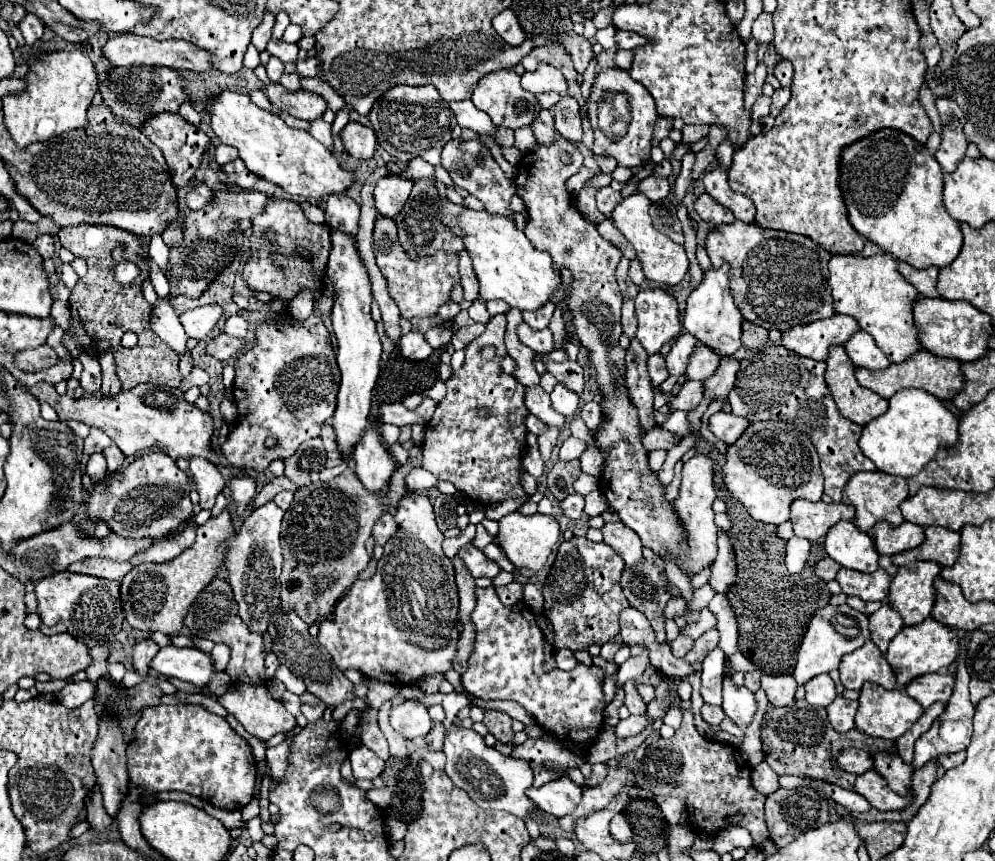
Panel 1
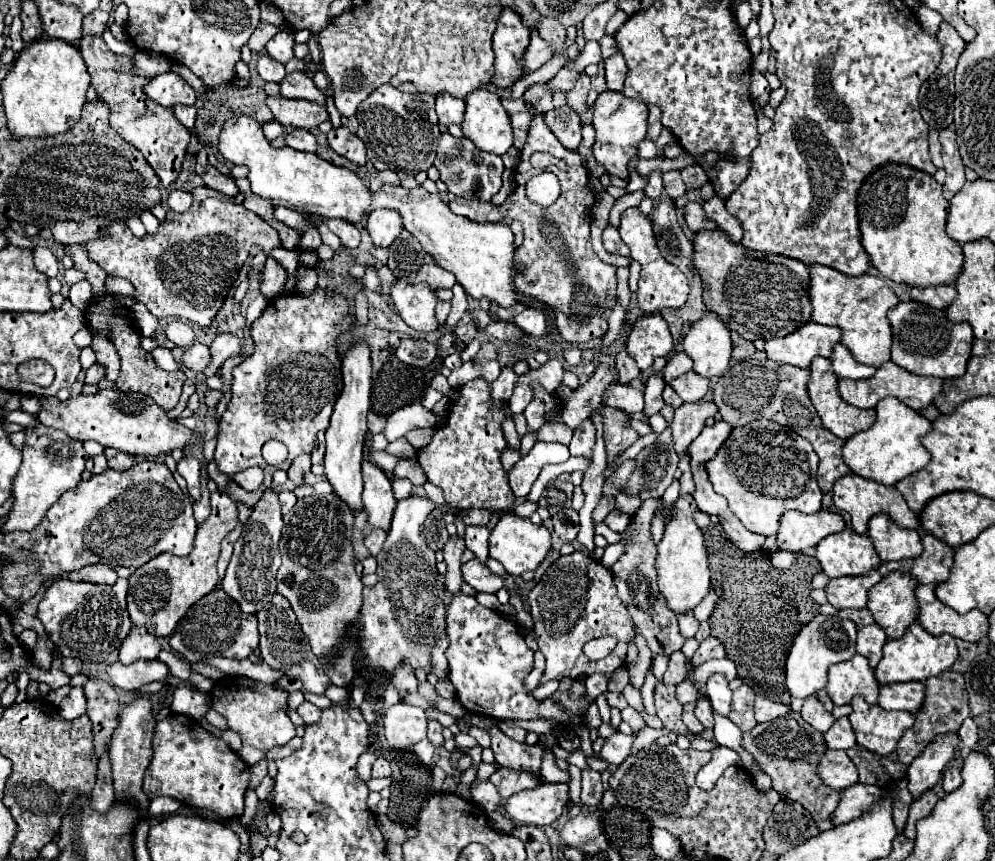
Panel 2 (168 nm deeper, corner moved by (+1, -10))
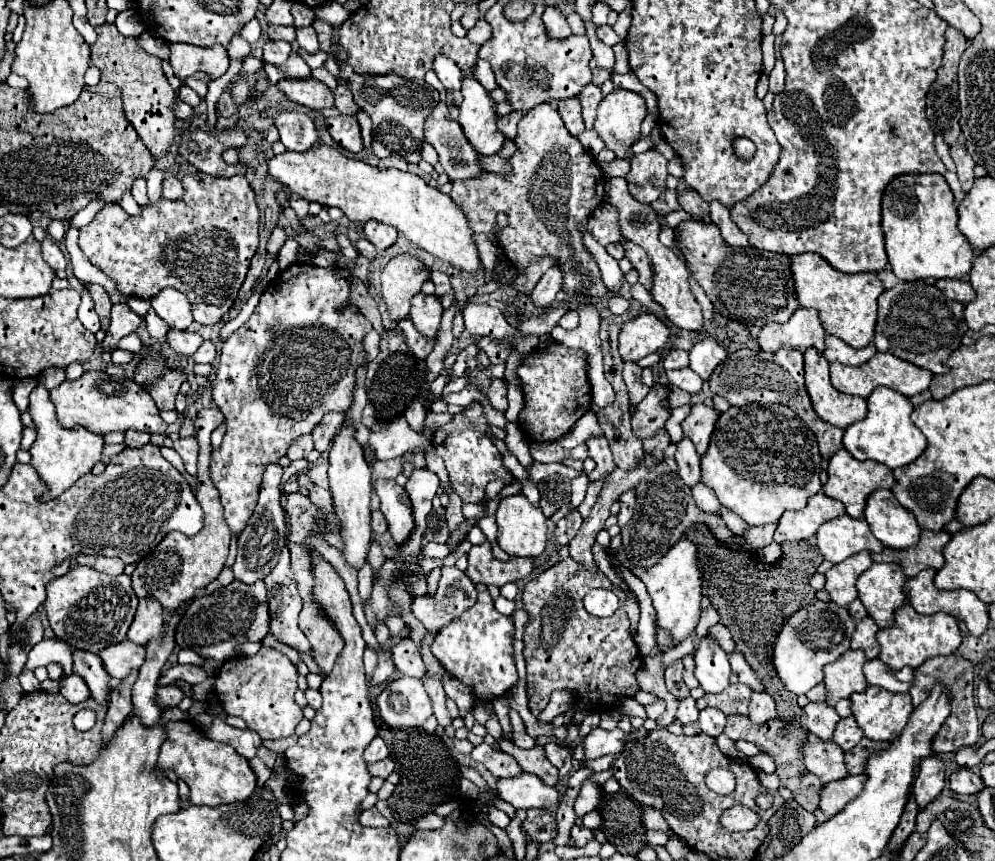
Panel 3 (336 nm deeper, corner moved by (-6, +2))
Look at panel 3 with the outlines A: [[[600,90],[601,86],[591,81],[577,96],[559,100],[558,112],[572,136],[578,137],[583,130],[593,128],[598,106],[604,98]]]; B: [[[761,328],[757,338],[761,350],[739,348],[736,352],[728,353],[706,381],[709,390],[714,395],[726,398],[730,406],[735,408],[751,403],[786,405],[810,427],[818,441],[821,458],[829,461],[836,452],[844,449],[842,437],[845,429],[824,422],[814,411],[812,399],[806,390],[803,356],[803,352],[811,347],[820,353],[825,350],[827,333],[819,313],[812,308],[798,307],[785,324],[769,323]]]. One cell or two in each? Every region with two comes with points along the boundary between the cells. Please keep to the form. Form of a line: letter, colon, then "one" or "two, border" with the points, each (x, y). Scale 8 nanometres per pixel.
A: two, border (577, 96), (581, 112), (585, 128)
B: two, border (761, 350), (775, 351), (780, 348), (793, 348), (802, 353)

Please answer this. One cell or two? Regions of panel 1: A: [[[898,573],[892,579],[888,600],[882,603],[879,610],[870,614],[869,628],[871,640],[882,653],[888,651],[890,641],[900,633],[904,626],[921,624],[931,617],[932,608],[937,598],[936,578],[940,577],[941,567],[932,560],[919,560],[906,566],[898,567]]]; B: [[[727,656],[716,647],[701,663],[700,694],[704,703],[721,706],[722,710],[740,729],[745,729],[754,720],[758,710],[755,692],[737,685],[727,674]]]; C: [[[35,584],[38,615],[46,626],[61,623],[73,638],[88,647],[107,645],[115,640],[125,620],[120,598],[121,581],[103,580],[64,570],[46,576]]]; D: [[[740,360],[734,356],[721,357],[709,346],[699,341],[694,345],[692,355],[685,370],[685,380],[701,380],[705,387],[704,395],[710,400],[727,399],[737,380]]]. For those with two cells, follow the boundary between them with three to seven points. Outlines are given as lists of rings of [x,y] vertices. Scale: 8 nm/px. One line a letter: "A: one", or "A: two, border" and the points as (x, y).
A: two, border (887, 601), (900, 615), (905, 624)
B: two, border (727, 675), (722, 680), (720, 691), (721, 705)
C: one
D: two, border (721, 357), (715, 372), (702, 380)

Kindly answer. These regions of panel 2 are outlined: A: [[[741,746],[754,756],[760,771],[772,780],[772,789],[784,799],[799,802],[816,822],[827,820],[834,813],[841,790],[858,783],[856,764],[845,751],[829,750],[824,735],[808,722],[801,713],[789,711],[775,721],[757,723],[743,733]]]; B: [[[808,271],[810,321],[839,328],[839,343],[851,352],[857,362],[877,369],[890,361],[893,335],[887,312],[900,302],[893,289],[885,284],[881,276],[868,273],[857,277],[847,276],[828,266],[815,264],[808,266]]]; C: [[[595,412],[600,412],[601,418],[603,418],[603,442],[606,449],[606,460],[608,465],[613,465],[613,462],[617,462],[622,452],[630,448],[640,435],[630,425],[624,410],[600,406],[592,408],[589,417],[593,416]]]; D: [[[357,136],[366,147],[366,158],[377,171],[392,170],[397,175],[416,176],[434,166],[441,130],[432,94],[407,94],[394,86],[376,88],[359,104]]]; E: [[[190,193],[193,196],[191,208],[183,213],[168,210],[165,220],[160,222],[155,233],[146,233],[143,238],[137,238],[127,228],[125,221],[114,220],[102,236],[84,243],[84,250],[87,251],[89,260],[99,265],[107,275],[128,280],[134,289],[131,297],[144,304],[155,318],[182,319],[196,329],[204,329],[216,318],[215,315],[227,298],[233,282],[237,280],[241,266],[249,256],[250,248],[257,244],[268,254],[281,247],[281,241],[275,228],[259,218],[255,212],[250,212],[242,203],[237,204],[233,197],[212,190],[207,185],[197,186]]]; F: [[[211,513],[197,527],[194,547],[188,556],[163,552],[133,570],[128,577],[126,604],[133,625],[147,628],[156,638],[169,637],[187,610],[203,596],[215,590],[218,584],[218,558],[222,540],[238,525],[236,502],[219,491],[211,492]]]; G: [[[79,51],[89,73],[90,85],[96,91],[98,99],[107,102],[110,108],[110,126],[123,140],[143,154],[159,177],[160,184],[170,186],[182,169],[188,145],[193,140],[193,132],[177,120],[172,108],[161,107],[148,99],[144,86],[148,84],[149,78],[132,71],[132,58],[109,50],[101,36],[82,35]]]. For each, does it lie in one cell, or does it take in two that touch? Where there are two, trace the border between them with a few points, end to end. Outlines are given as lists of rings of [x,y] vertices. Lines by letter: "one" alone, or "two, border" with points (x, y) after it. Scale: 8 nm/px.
A: two, border (828, 749), (818, 761), (816, 774), (839, 793)
B: one
C: one
D: one
E: one
F: one
G: one

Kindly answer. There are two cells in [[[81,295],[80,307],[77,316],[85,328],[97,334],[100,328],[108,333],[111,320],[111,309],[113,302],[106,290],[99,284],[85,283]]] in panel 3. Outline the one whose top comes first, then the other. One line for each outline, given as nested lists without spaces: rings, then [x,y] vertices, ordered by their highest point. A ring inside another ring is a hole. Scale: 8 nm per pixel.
[[[85,283],[87,289],[90,291],[90,295],[93,301],[93,310],[99,316],[101,323],[101,329],[104,330],[104,333],[108,333],[111,320],[111,309],[113,302],[109,294],[106,293],[106,290],[99,286],[99,284]]]
[[[85,287],[83,290],[77,316],[80,322],[82,322],[82,325],[84,325],[89,332],[96,335],[101,328],[99,316],[95,310],[93,310],[93,301],[89,289]]]

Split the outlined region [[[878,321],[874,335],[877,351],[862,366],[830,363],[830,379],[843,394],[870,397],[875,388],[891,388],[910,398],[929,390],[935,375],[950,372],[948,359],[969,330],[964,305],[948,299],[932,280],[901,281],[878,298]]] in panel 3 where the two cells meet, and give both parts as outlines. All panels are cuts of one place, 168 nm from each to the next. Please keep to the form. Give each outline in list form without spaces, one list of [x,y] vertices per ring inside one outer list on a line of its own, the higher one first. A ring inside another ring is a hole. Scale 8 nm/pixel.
[[[932,280],[901,281],[898,285],[885,290],[878,298],[878,321],[874,335],[874,346],[877,351],[889,353],[909,364],[930,370],[934,375],[943,375],[950,372],[948,359],[954,350],[961,345],[964,333],[969,330],[964,318],[964,305],[948,299],[941,293]]]
[[[876,351],[876,354],[870,358],[869,362],[862,366],[845,366],[840,362],[830,363],[830,379],[834,388],[843,394],[859,396],[860,398],[870,397],[875,388],[891,388],[910,398],[929,390],[931,380],[934,378],[933,372],[925,370],[920,366],[909,364],[905,360],[900,360],[889,353]]]

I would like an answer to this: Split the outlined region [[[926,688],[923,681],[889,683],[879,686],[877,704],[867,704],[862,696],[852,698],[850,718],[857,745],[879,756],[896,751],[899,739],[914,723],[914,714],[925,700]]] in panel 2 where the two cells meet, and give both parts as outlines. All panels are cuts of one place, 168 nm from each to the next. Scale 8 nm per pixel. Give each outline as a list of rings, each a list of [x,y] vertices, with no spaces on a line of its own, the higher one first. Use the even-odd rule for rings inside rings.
[[[923,681],[889,683],[879,686],[877,705],[887,711],[907,711],[915,714],[925,700]]]
[[[862,696],[852,698],[850,718],[857,745],[879,756],[896,751],[899,739],[914,723],[914,714],[887,711],[877,704],[867,704]]]

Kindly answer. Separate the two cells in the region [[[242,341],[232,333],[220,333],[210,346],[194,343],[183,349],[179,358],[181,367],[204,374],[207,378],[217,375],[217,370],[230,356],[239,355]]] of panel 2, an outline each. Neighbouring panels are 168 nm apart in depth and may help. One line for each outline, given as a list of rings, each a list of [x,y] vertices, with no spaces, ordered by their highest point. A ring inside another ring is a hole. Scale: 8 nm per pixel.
[[[220,333],[212,341],[208,350],[210,352],[210,363],[206,369],[202,370],[207,378],[217,375],[217,370],[223,366],[223,362],[230,356],[239,355],[242,341],[232,333]]]
[[[195,342],[191,347],[183,349],[183,356],[178,361],[181,367],[201,373],[210,363],[208,346]]]

